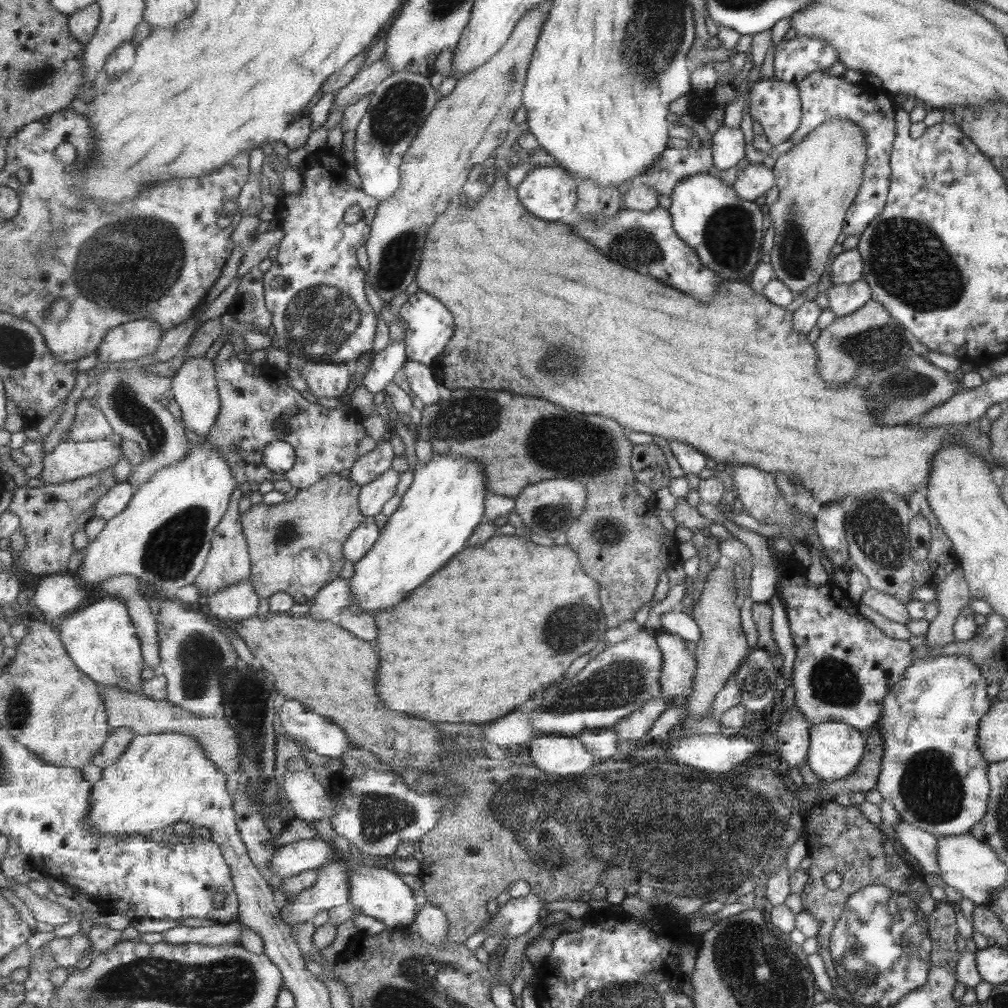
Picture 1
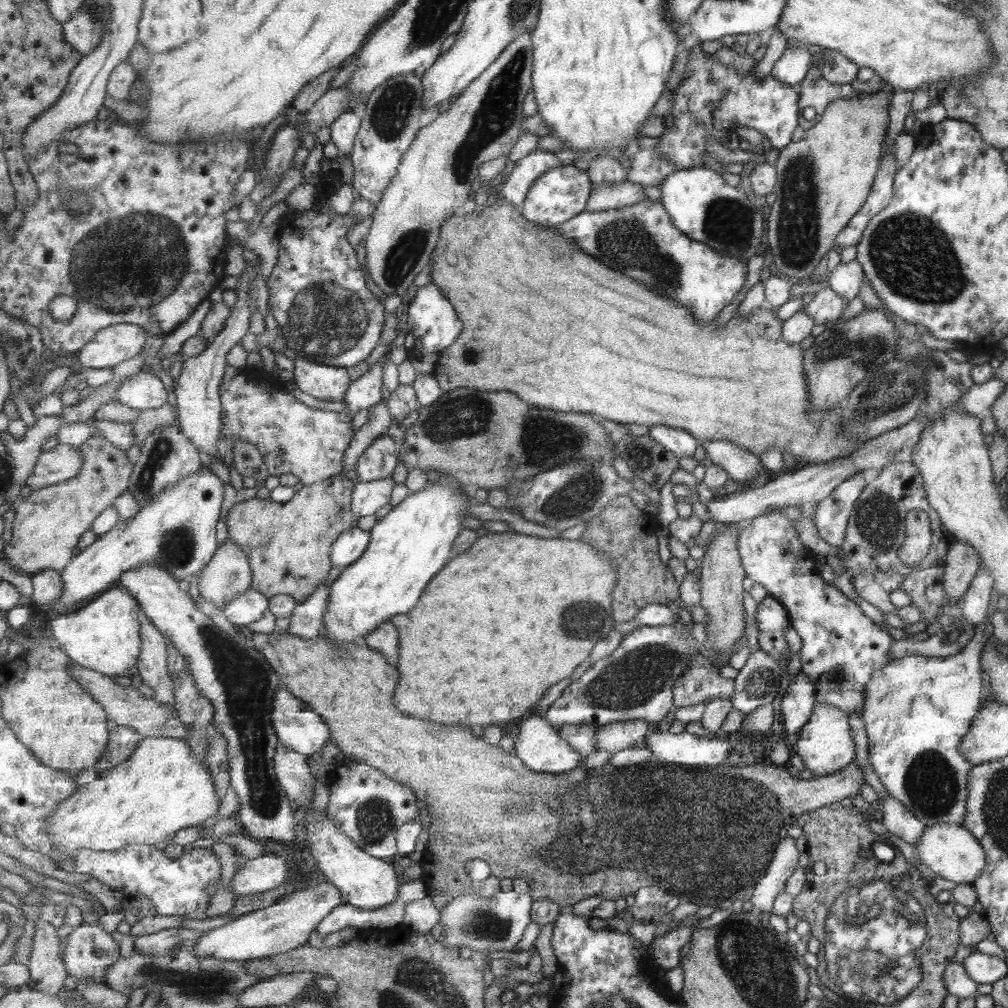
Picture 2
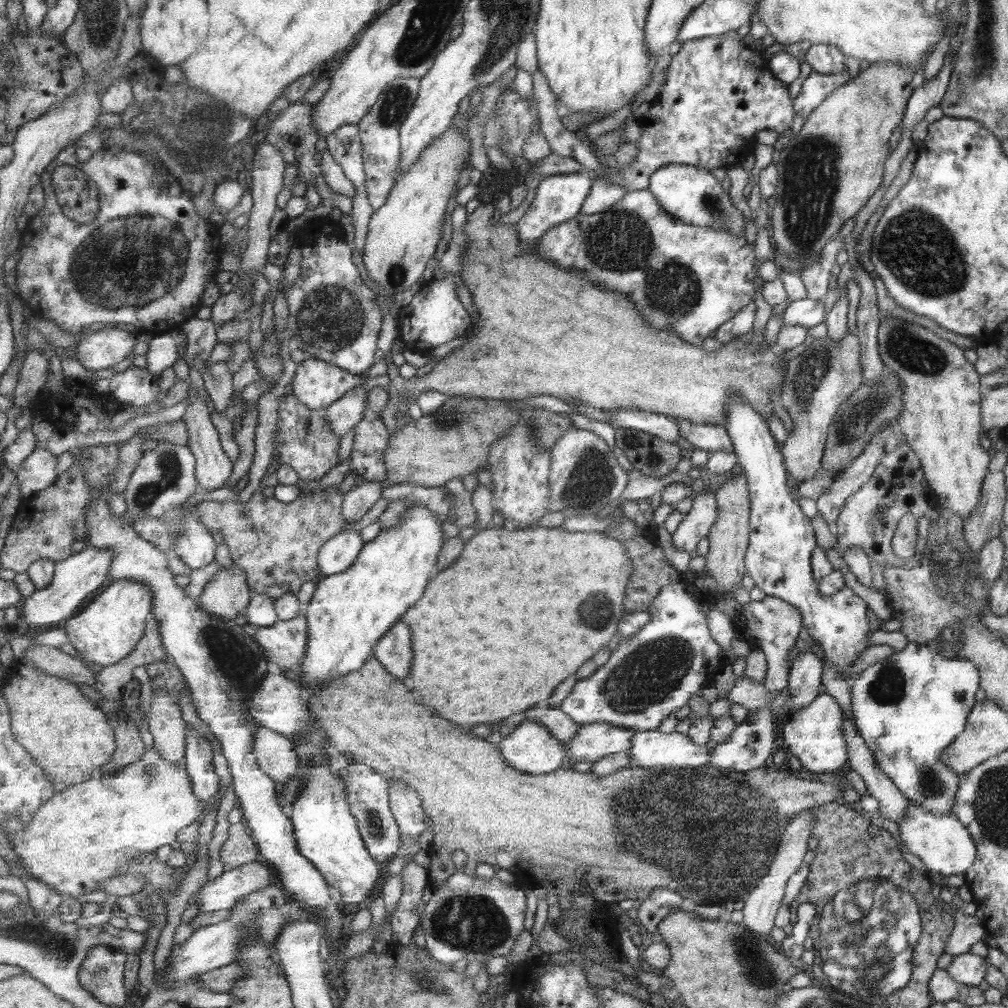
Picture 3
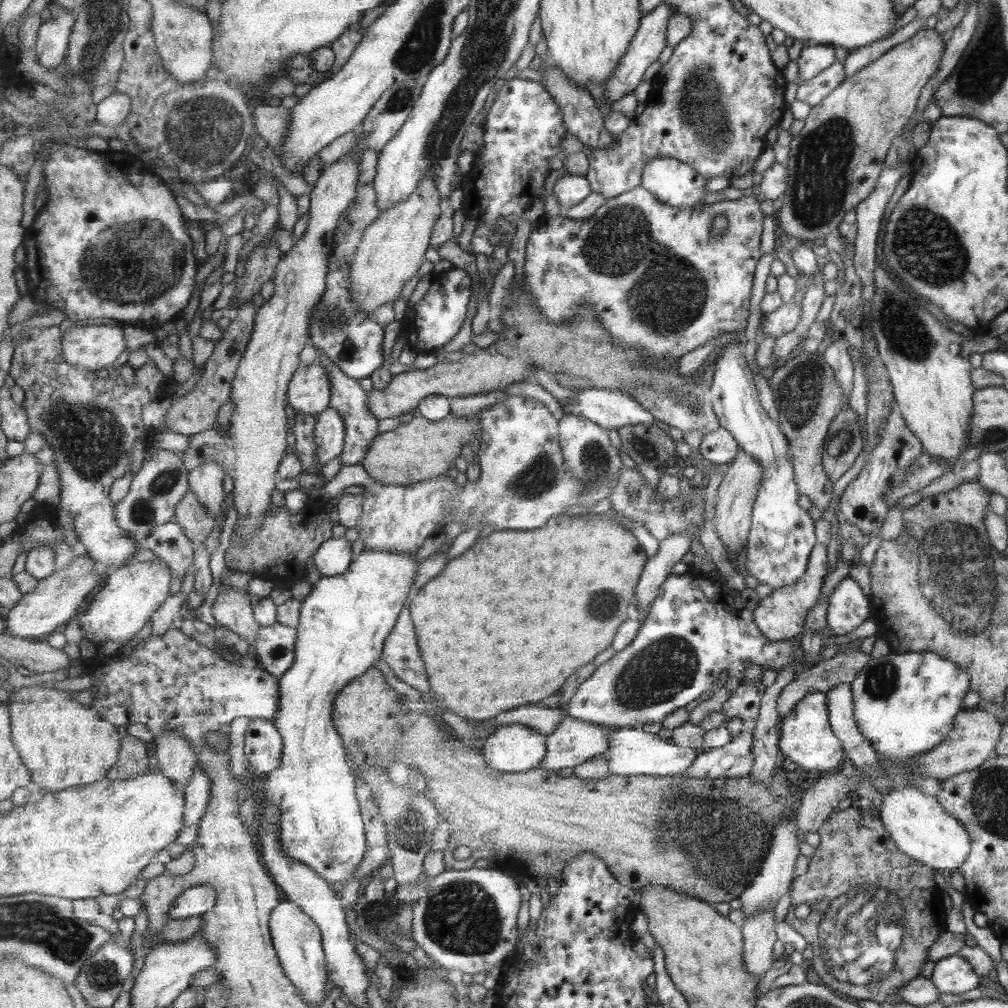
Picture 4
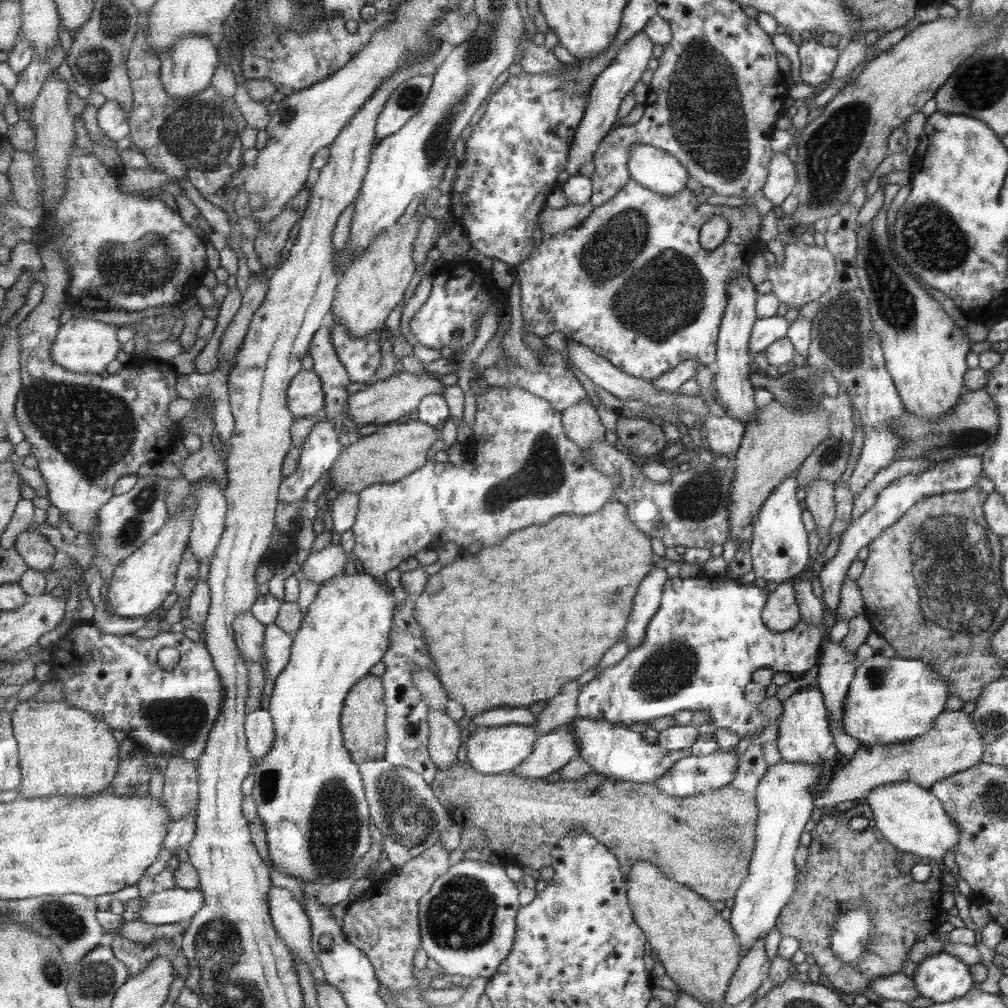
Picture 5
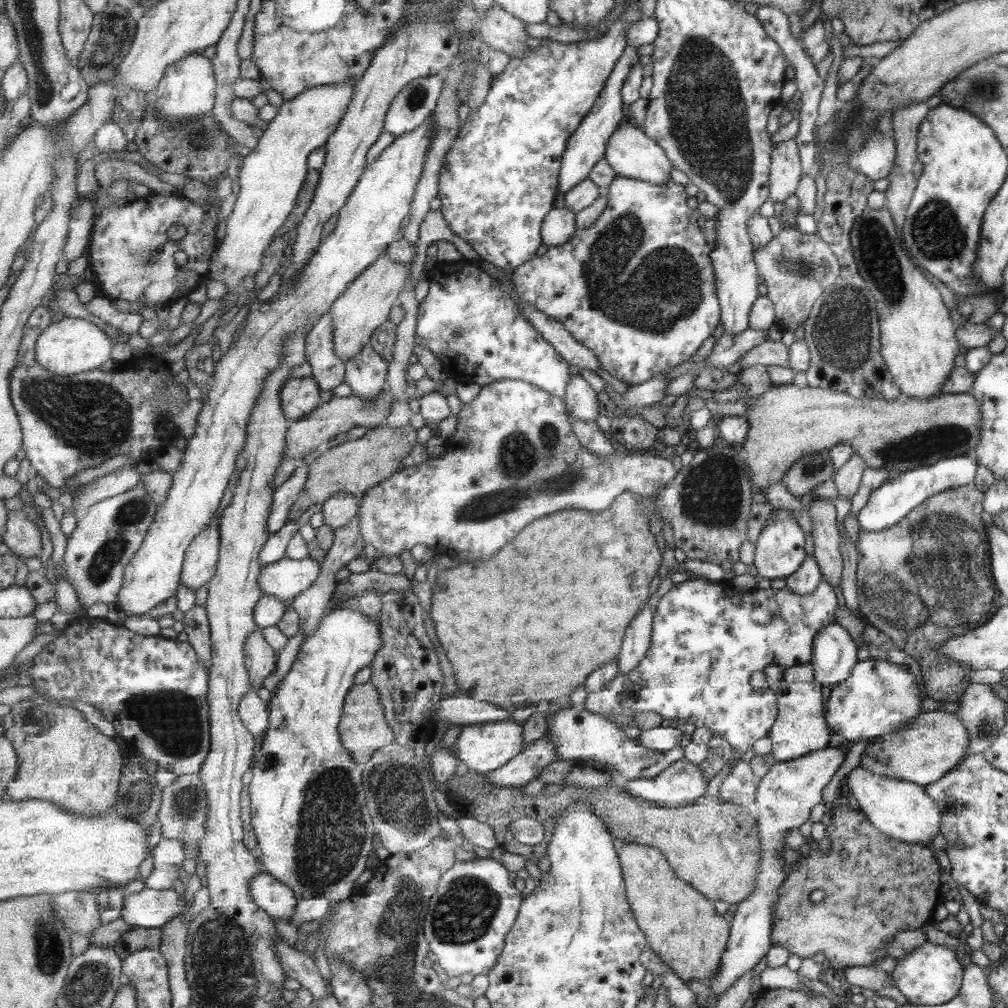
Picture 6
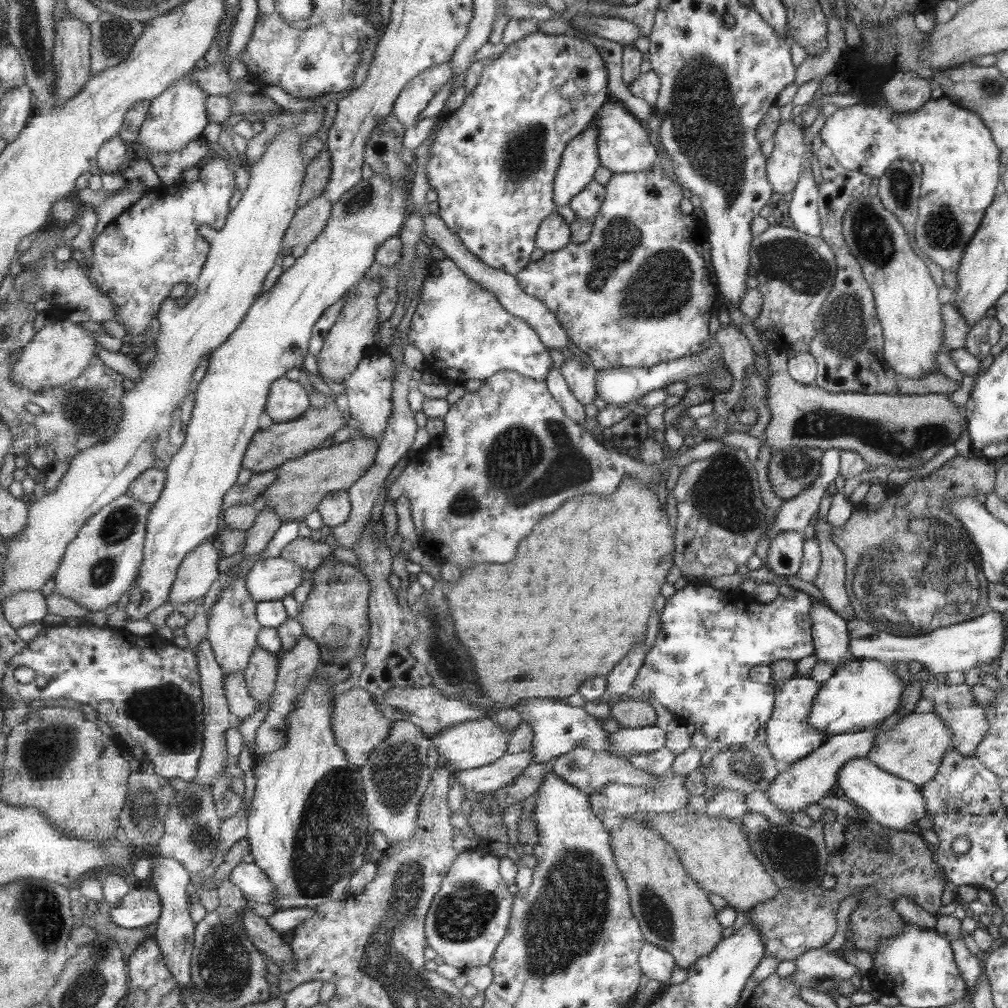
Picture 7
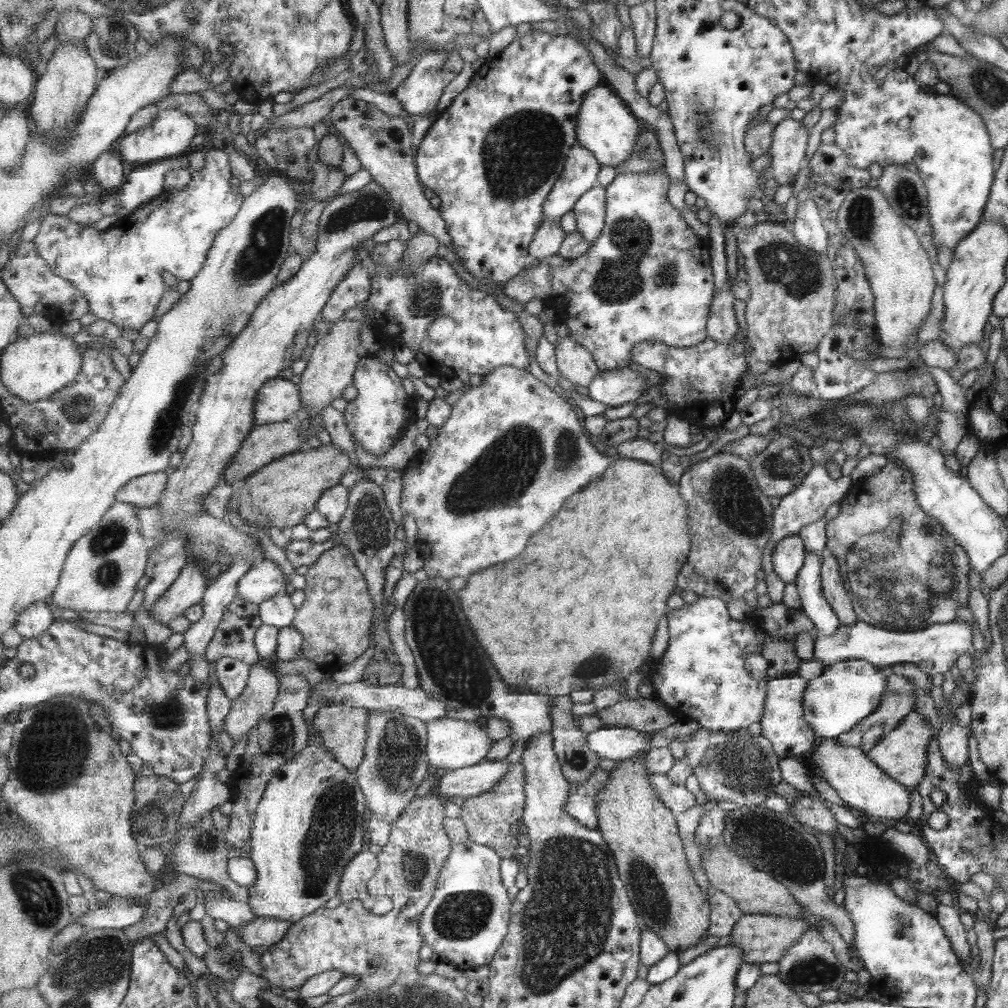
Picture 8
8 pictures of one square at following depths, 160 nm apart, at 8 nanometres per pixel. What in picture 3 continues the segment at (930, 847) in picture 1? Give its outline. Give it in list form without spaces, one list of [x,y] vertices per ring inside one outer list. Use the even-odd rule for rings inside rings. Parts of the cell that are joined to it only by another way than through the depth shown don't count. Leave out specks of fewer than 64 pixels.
[[[843,716],[843,735],[849,750],[847,769],[853,770],[861,777],[866,792],[877,800],[877,809],[881,812],[881,816],[897,824],[907,806],[907,798],[878,768],[871,752],[865,746],[865,741],[856,731],[856,726],[849,719],[845,719],[845,716]]]

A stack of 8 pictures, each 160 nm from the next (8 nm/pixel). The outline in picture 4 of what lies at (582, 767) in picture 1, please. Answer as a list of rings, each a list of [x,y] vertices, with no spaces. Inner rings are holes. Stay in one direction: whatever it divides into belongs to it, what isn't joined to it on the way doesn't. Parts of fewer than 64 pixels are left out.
[[[505,725],[484,740],[482,751],[495,770],[525,772],[539,767],[548,755],[548,737],[528,725]]]

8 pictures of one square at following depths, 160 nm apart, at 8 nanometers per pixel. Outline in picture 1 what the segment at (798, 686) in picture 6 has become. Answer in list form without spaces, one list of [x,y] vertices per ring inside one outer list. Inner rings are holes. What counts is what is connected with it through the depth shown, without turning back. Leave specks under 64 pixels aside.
[[[825,722],[808,727],[809,750],[806,763],[822,781],[837,780],[851,775],[864,756],[866,736],[856,728],[842,722]]]

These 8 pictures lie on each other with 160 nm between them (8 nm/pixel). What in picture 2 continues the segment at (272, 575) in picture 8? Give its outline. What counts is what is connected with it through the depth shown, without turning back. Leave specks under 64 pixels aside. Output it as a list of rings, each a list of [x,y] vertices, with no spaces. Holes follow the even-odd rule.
[[[353,528],[343,532],[332,547],[332,564],[340,569],[351,566],[365,554],[371,542],[371,531]]]

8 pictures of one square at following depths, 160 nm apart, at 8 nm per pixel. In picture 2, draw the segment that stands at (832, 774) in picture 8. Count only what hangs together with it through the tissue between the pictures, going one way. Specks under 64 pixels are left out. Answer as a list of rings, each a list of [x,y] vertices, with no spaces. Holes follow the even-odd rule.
[[[935,823],[924,825],[918,841],[914,844],[915,856],[933,872],[935,877],[945,878],[957,884],[971,885],[983,871],[986,855],[979,841],[962,825]]]

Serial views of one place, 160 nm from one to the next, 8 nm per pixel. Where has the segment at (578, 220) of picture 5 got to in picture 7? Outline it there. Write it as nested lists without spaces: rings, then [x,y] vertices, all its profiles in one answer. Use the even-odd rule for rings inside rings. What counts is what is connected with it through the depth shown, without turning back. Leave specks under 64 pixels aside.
[[[556,210],[541,223],[536,236],[536,248],[545,253],[563,250],[572,241],[570,224],[563,215]]]

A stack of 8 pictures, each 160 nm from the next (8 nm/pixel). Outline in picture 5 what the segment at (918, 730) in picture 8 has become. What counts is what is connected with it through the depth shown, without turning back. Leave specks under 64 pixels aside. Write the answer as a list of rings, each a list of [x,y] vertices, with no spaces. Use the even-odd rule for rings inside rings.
[[[946,711],[937,715],[931,731],[924,732],[905,744],[861,745],[843,769],[837,771],[823,791],[819,791],[814,806],[823,813],[831,811],[839,802],[865,798],[868,792],[882,784],[911,781],[928,789],[936,781],[973,767],[981,761],[985,744],[971,716],[962,711]]]

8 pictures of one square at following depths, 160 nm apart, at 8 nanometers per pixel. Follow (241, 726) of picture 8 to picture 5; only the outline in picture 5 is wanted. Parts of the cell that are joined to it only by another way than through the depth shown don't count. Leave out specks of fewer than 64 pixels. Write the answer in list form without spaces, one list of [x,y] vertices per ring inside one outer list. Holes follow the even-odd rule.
[[[252,609],[241,613],[234,623],[237,646],[248,662],[257,662],[264,667],[266,660],[266,626],[261,623]]]

